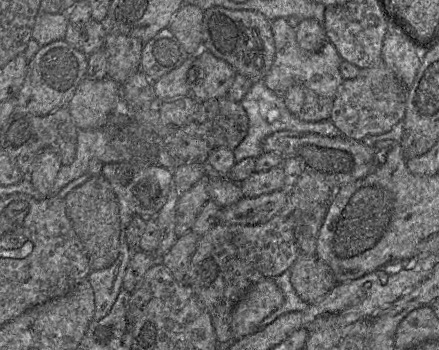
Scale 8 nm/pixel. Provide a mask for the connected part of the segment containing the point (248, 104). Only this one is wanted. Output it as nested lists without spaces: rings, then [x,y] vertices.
[[[264,80],[252,85],[240,102],[248,117],[248,131],[243,141],[233,150],[235,162],[245,158],[257,158],[263,153],[262,143],[271,134],[279,131],[294,131],[299,133],[314,133],[327,137],[337,137],[341,132],[330,120],[306,122],[293,115],[286,107],[284,98],[268,89]]]

